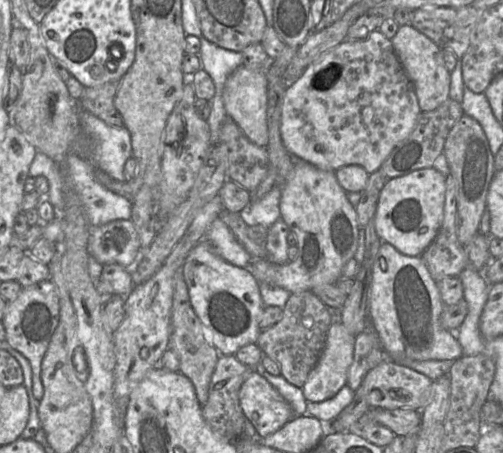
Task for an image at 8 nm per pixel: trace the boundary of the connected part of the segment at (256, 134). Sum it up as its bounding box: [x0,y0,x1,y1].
[222,67,269,148]

